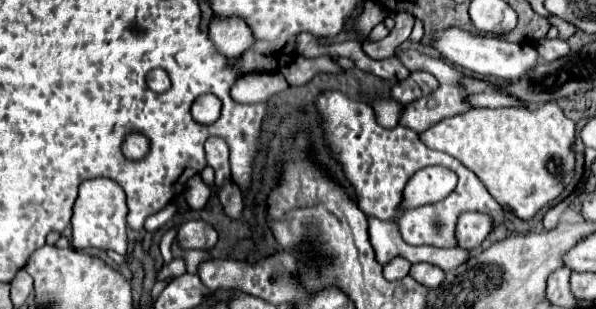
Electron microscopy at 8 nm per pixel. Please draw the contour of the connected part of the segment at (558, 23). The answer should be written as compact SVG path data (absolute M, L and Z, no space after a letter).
M557 16L549 18L549 22L551 22L551 26L559 28L559 36L561 36L563 40L569 40L569 38L571 38L571 36L577 32L577 28L575 28L575 26L571 26L569 22L565 22L565 20L557 18Z

